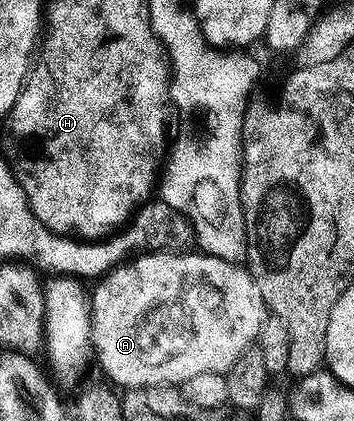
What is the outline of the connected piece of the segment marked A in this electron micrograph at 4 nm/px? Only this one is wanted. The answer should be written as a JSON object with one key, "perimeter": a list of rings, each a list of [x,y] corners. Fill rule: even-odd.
{"perimeter":[[[162,250],[159,252],[146,251],[145,256],[134,255],[128,262],[121,262],[112,269],[113,272],[106,280],[96,281],[97,289],[91,292],[91,311],[93,314],[93,352],[95,360],[101,363],[101,368],[114,380],[114,385],[121,384],[122,389],[146,388],[156,384],[171,384],[179,386],[187,382],[187,378],[195,378],[195,374],[207,374],[208,372],[226,373],[234,362],[247,349],[254,347],[257,335],[261,332],[267,319],[267,309],[263,298],[259,294],[259,286],[253,281],[248,267],[240,263],[215,258],[204,254],[197,256],[176,256],[173,250]]]}

